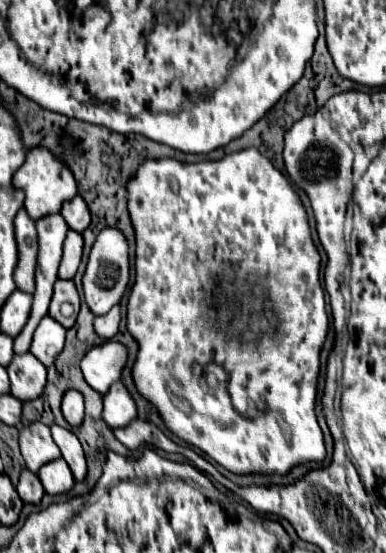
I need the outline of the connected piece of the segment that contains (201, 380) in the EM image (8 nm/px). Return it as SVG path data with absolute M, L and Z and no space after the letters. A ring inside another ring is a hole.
M244 149L232 155L226 155L220 161L202 161L202 163L182 163L178 159L156 159L146 161L140 165L134 179L128 181L128 211L132 217L132 225L136 229L136 283L130 293L128 301L128 331L134 335L134 339L140 345L138 359L132 369L134 383L138 391L158 409L162 419L166 421L166 427L176 433L180 439L192 443L206 455L210 455L216 463L226 467L232 473L244 475L244 473L288 473L290 467L296 463L308 461L322 461L326 457L322 431L316 421L314 413L314 399L316 399L316 379L320 371L320 347L326 337L328 329L328 317L324 311L324 291L320 285L320 255L318 249L312 243L310 227L306 219L306 211L286 181L286 177L270 163L268 157L264 157L258 149ZM222 283L246 283L248 291L254 287L260 287L263 293L262 316L276 329L270 335L262 335L258 341L242 341L240 335L228 333L226 325L218 321L222 311L226 309L226 303L214 303L216 293L222 295ZM210 391L218 391L210 395Z

